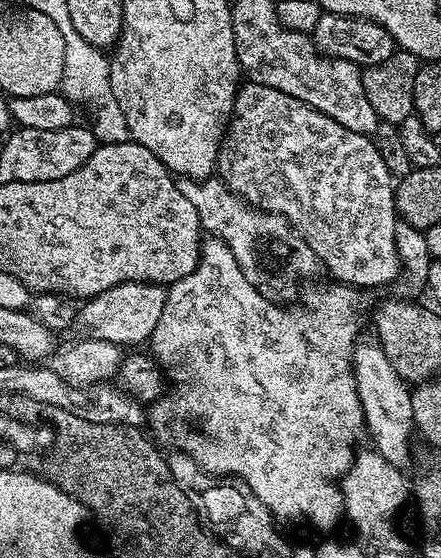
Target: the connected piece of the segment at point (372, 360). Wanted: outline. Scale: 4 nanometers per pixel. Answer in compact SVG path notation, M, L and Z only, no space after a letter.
M376 342L359 343L354 350L352 361L354 386L358 393L358 401L362 404L364 428L367 433L374 435L373 447L379 456L388 462L397 464L399 468L409 469L410 464L410 432L415 431L411 389L407 381L401 380L382 347Z

